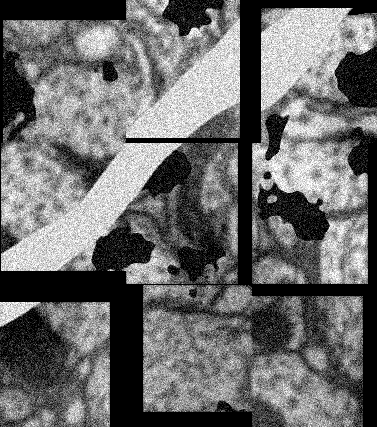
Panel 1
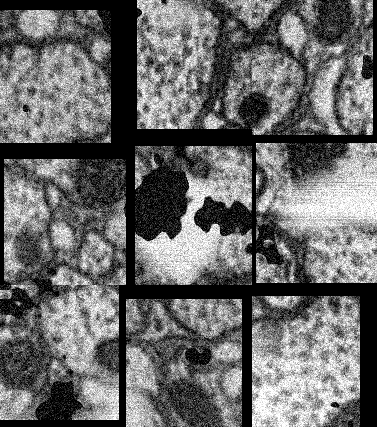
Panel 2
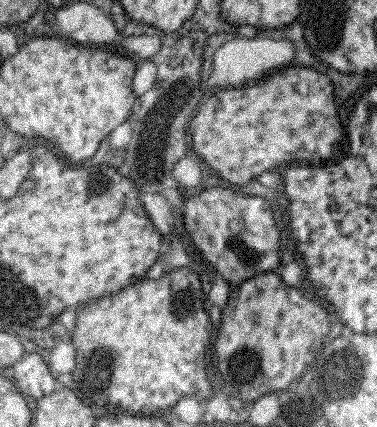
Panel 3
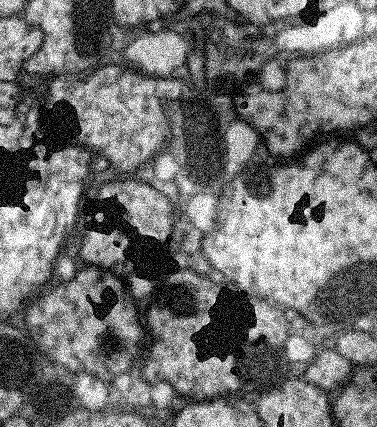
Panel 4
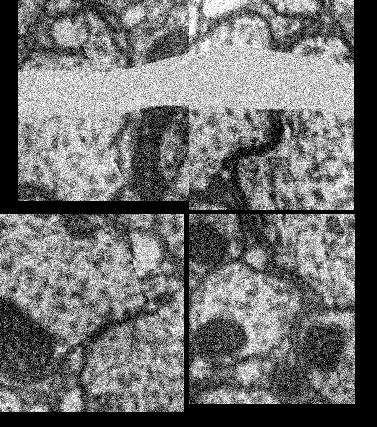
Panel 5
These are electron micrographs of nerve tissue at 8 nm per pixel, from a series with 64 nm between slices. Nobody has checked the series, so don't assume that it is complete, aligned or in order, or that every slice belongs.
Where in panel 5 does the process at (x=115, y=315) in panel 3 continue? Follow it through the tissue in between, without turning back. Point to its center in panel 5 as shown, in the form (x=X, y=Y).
(x=150, y=372)

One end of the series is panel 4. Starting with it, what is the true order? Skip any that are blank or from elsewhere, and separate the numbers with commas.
4, 3, 2, 5, 1

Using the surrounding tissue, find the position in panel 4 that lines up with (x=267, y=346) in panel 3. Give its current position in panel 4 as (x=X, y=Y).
(x=86, y=330)

